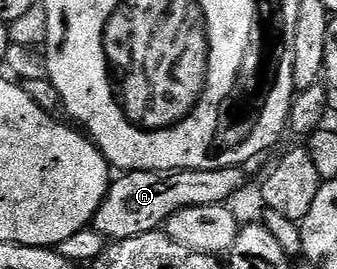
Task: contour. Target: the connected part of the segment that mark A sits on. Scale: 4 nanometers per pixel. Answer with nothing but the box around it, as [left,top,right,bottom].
[91,165,245,241]

